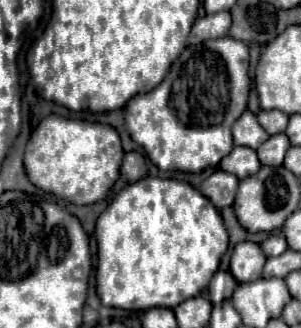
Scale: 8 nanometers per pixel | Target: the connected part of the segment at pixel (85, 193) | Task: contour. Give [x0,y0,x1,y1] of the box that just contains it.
[23,115,121,205]

